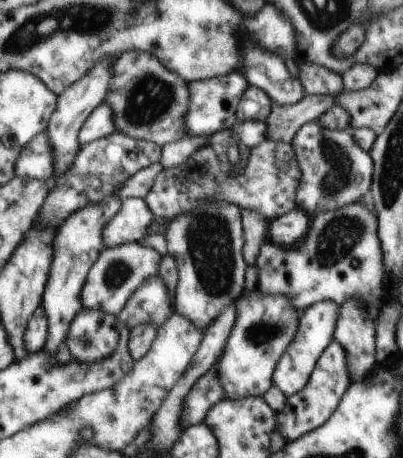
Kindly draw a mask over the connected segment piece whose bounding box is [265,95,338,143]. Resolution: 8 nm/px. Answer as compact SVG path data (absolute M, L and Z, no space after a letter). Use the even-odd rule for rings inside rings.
M305 95L294 105L275 105L267 127L267 138L276 142L292 143L299 129L307 123L320 119L337 102L338 96Z

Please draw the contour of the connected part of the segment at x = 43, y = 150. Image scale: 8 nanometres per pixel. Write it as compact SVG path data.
M47 132L38 134L18 156L15 177L46 181L53 176L52 154Z

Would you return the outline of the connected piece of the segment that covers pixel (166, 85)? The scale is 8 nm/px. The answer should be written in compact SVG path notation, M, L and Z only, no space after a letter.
M138 52L138 56L122 54L115 60L113 76L109 83L109 93L104 99L111 109L111 120L118 133L134 139L143 139L164 146L188 136L185 128L185 114L189 108L189 82L169 72L148 52Z

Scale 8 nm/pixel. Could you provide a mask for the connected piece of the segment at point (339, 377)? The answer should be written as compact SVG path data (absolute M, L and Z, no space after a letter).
M333 341L318 358L306 387L288 397L286 406L281 413L277 414L276 430L288 441L296 441L322 427L322 424L328 420L328 416L332 416L332 412L336 410L336 406L348 386L350 386L350 374L346 368L346 352L338 342Z

